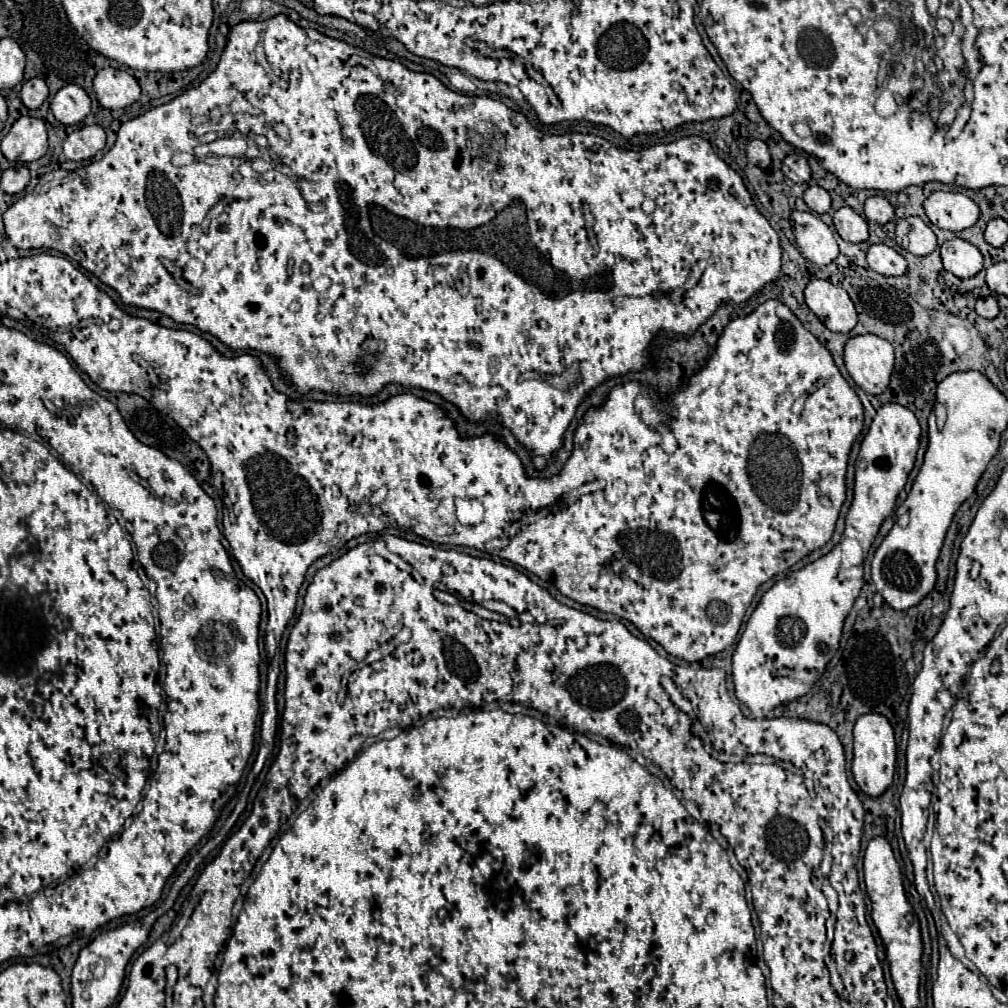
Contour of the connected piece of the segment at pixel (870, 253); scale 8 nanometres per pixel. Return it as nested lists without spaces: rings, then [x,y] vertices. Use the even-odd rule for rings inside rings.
[[[871,244],[867,250],[867,264],[875,270],[879,270],[879,274],[883,276],[901,276],[905,274],[907,262],[905,258],[893,250],[887,244]]]

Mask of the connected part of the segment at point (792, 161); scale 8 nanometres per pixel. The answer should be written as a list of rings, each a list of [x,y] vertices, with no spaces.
[[[791,152],[785,156],[783,160],[783,166],[781,166],[783,174],[797,182],[797,184],[803,184],[803,182],[809,182],[811,180],[811,170],[809,170],[809,164],[805,160],[805,156],[801,156],[799,152]]]

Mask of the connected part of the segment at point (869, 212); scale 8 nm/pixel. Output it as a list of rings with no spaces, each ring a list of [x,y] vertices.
[[[871,196],[865,200],[865,216],[869,222],[887,224],[889,220],[893,220],[895,212],[885,196]]]

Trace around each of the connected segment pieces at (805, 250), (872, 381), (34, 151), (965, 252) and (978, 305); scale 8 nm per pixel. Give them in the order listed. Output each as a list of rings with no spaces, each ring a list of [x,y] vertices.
[[[795,210],[791,214],[791,220],[793,220],[793,234],[797,246],[807,260],[823,266],[837,258],[839,246],[833,238],[831,228],[819,216],[811,212]]]
[[[859,334],[845,344],[847,372],[867,394],[881,394],[889,386],[893,362],[893,346],[875,334]]]
[[[21,116],[1,142],[1,152],[11,162],[33,162],[47,152],[45,122],[33,116]]]
[[[953,238],[941,244],[941,260],[947,272],[953,272],[957,278],[971,278],[983,268],[981,252],[967,240]]]
[[[987,296],[987,298],[979,298],[975,302],[975,312],[983,318],[995,318],[999,314],[999,306],[997,306],[997,300],[993,296]]]

